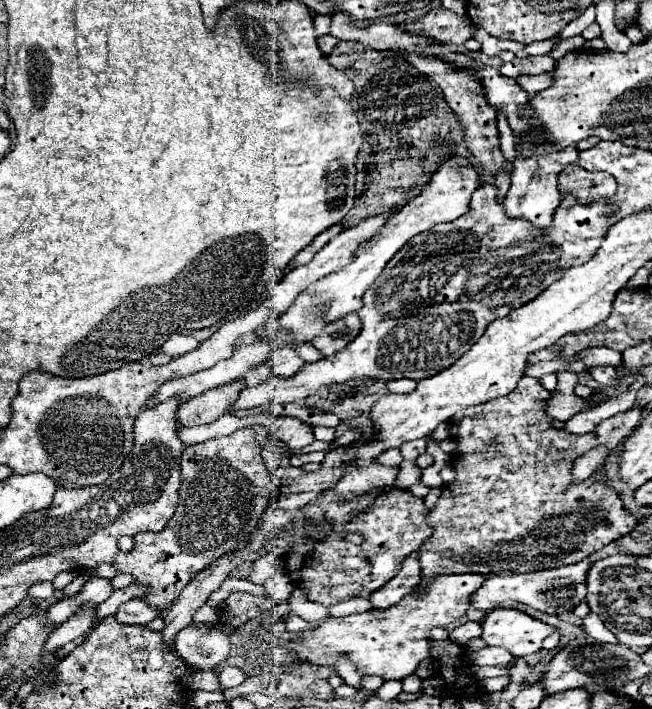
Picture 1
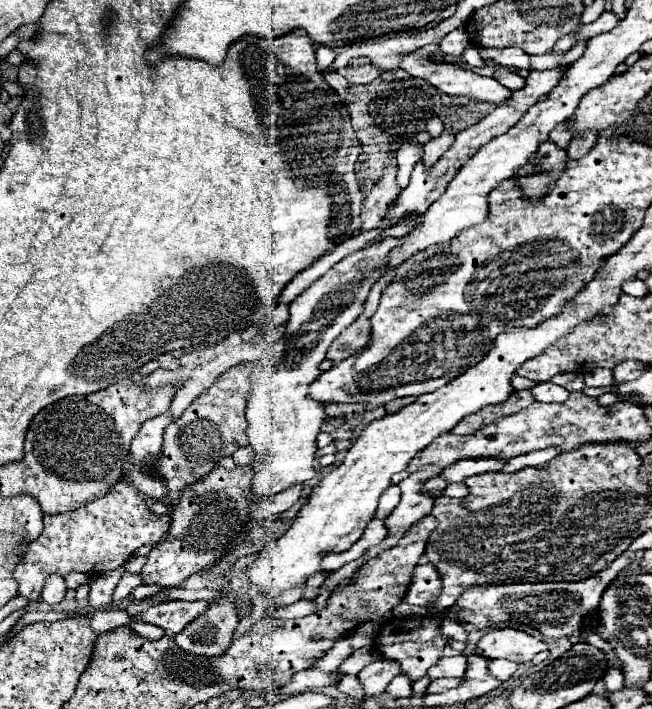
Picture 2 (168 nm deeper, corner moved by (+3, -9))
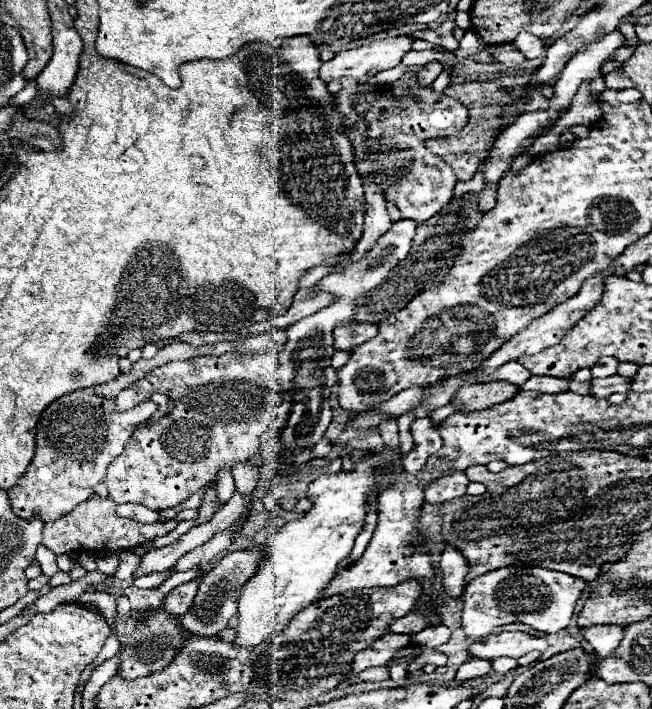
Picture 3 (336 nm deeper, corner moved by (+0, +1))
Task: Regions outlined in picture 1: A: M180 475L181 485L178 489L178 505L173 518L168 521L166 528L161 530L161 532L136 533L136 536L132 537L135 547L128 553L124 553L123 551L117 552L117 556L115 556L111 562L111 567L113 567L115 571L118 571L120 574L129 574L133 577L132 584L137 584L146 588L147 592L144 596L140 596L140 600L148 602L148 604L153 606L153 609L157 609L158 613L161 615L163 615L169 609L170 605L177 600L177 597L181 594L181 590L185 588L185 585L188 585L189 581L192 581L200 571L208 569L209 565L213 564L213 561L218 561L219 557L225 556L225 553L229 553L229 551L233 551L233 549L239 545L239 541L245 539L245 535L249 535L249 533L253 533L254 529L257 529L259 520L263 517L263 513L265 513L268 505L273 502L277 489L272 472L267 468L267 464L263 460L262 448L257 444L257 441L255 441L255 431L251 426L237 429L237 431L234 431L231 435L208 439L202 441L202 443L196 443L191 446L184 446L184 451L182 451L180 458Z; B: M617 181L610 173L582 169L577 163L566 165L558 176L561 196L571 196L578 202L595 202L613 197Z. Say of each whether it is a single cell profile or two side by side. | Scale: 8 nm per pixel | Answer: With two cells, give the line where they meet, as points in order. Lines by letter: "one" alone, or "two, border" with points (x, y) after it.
A: one
B: one

